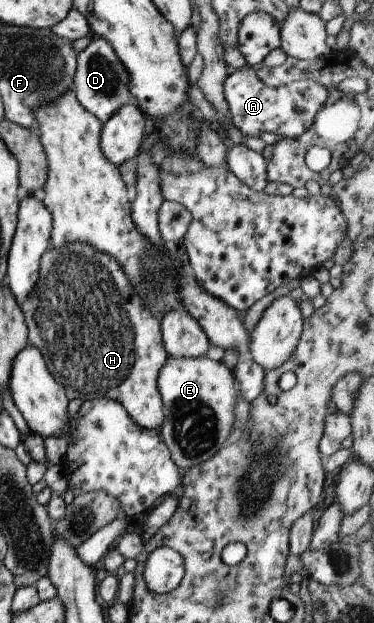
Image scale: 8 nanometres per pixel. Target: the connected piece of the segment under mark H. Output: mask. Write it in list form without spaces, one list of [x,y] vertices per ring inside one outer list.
[[[79,241],[62,244],[59,249],[50,247],[45,251],[43,257],[41,257],[37,283],[33,291],[29,293],[27,299],[24,299],[22,303],[20,303],[20,308],[25,314],[26,324],[28,325],[28,343],[41,350],[49,371],[53,374],[53,377],[65,387],[67,399],[81,398],[87,401],[95,399],[96,397],[105,397],[107,399],[113,399],[113,401],[119,401],[119,403],[125,407],[127,413],[129,413],[129,417],[133,419],[137,425],[145,427],[145,429],[151,429],[151,431],[160,431],[165,414],[163,400],[161,399],[161,395],[159,395],[159,388],[157,387],[157,379],[161,367],[167,363],[168,353],[164,346],[160,322],[153,317],[153,313],[149,311],[149,307],[145,307],[145,303],[141,301],[141,297],[137,295],[137,291],[135,291],[133,285],[129,283],[123,267],[121,267],[121,263],[117,263],[117,259],[113,259],[110,255],[101,253],[101,251],[95,251],[93,247],[89,247],[89,245],[85,245],[85,243],[79,243]]]

